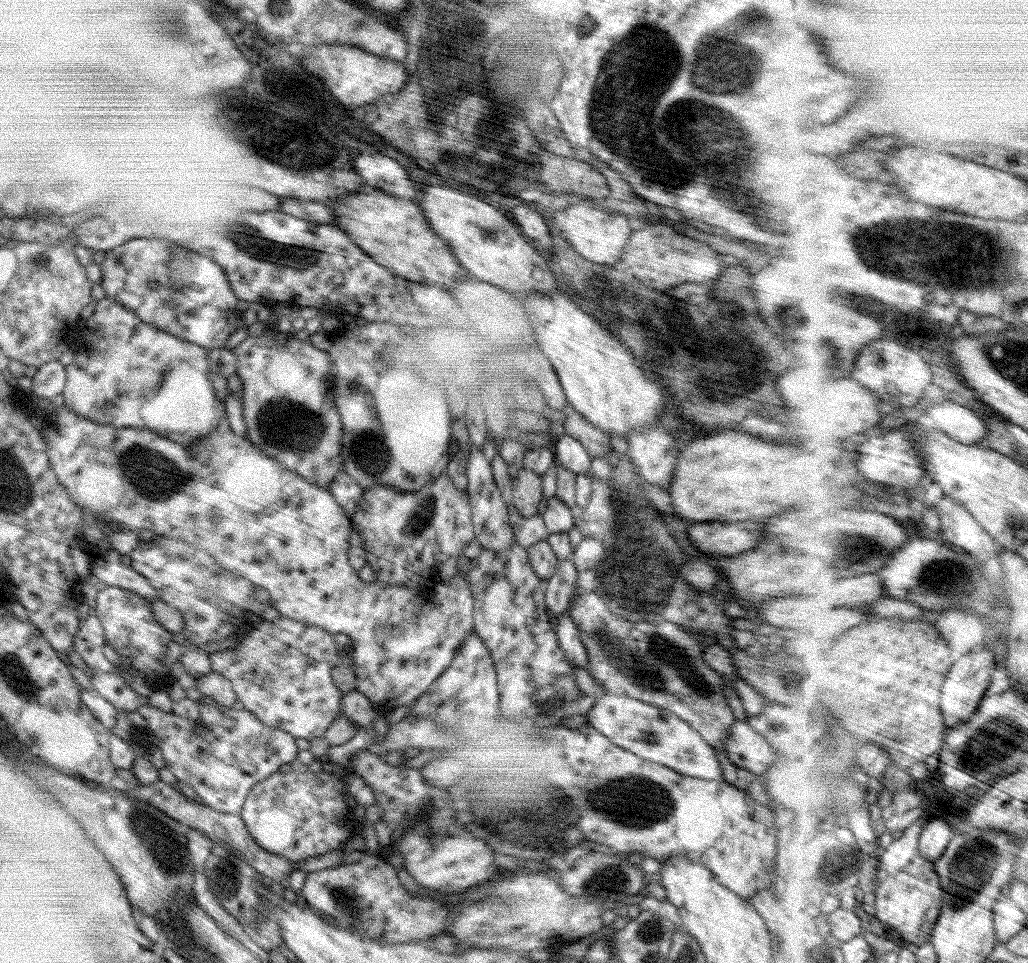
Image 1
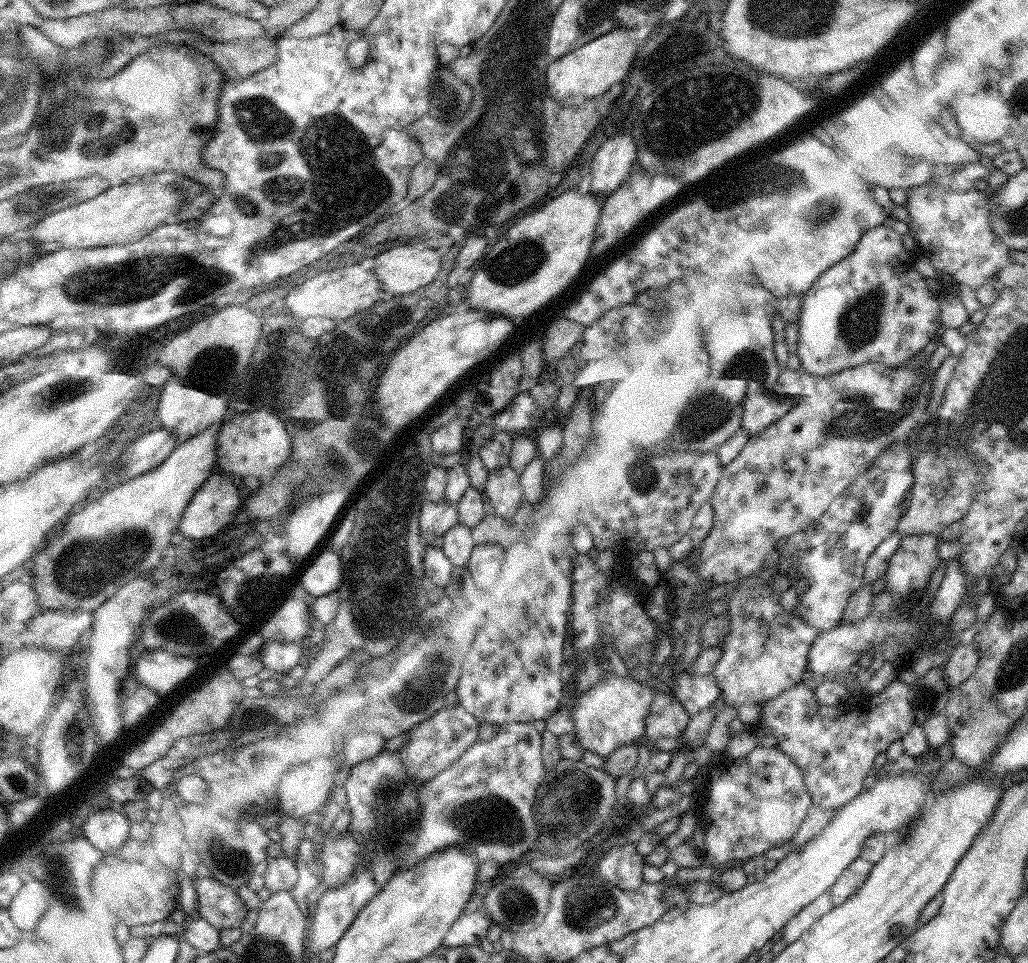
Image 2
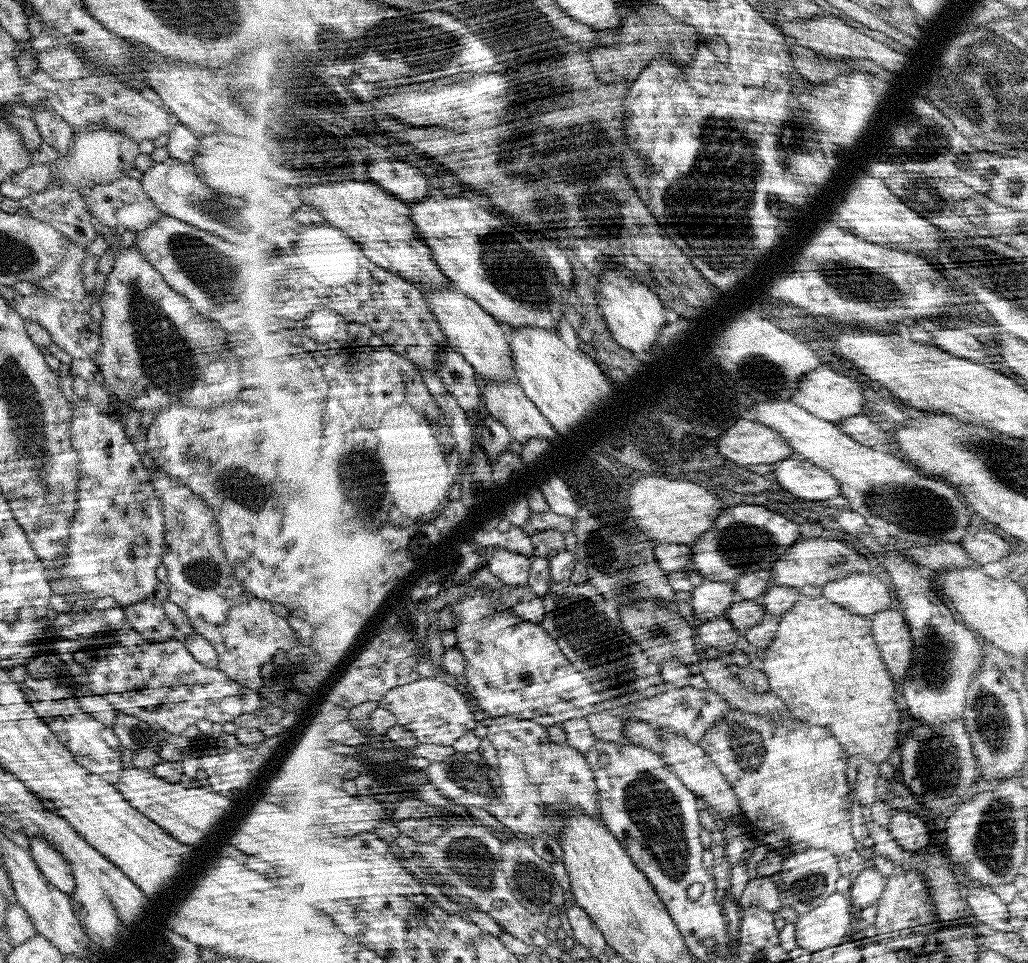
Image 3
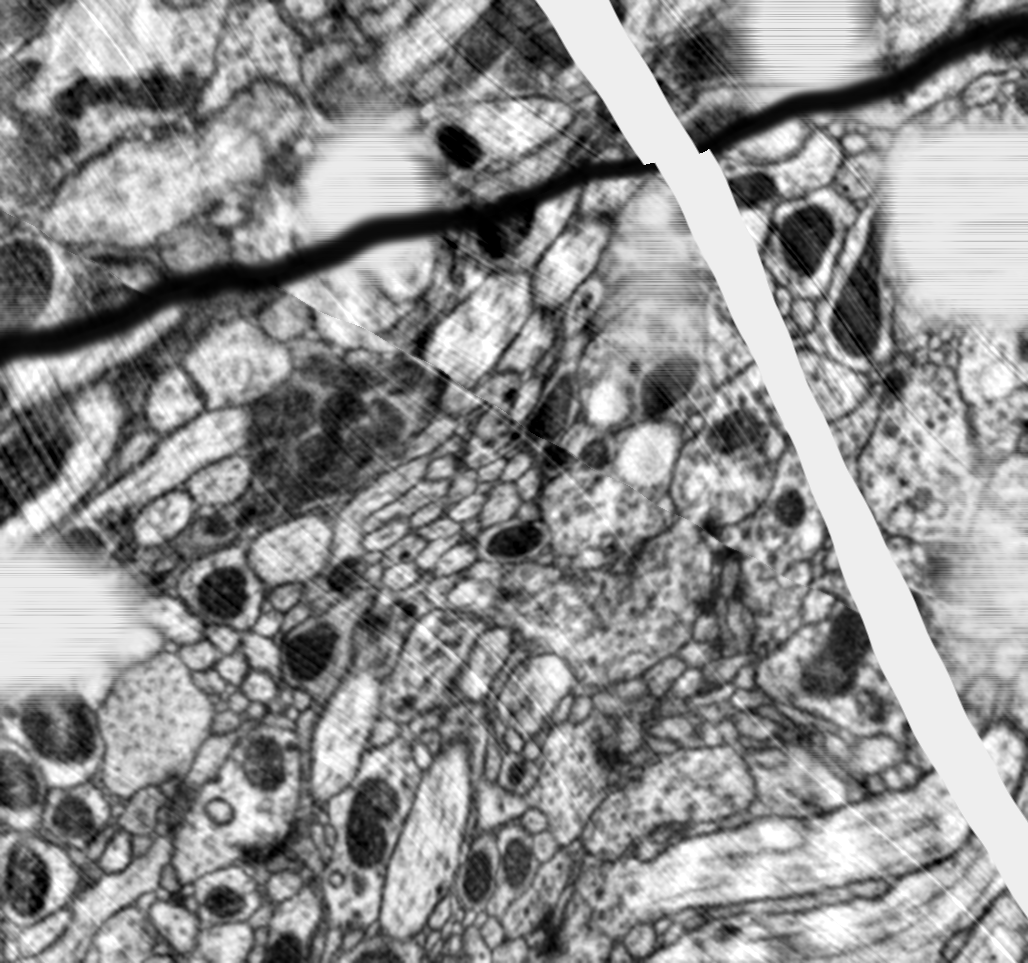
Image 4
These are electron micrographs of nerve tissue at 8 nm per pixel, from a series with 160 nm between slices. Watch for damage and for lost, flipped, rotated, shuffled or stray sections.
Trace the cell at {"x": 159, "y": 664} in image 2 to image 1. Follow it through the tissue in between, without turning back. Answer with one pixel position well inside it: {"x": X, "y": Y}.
{"x": 963, "y": 632}

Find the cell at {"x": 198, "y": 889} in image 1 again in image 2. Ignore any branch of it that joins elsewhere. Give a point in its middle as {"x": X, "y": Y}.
{"x": 855, "y": 876}

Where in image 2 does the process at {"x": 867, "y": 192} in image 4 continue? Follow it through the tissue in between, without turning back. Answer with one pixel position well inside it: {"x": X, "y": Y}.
{"x": 881, "y": 167}

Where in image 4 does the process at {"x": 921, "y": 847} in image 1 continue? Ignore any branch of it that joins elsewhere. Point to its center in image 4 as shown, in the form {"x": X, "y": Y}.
{"x": 119, "y": 854}

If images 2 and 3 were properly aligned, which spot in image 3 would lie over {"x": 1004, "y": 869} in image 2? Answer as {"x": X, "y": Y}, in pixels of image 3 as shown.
{"x": 90, "y": 892}

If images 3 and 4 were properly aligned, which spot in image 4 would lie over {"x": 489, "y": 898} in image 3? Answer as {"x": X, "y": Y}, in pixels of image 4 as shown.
{"x": 508, "y": 908}

